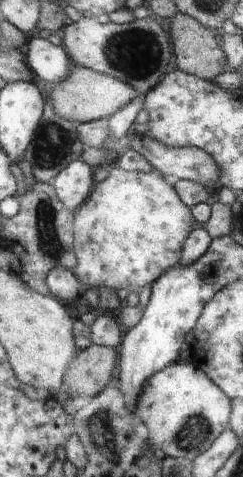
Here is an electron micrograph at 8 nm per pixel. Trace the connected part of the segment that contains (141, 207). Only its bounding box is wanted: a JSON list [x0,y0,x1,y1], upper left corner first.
[73,162,194,294]

